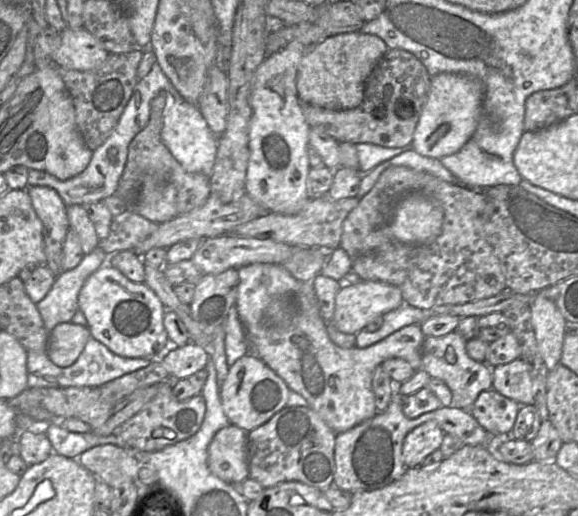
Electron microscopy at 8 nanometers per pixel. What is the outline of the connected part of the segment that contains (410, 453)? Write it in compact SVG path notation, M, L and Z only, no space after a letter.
M435 420L426 421L411 430L402 445L406 468L418 467L426 456L439 449L444 434Z

